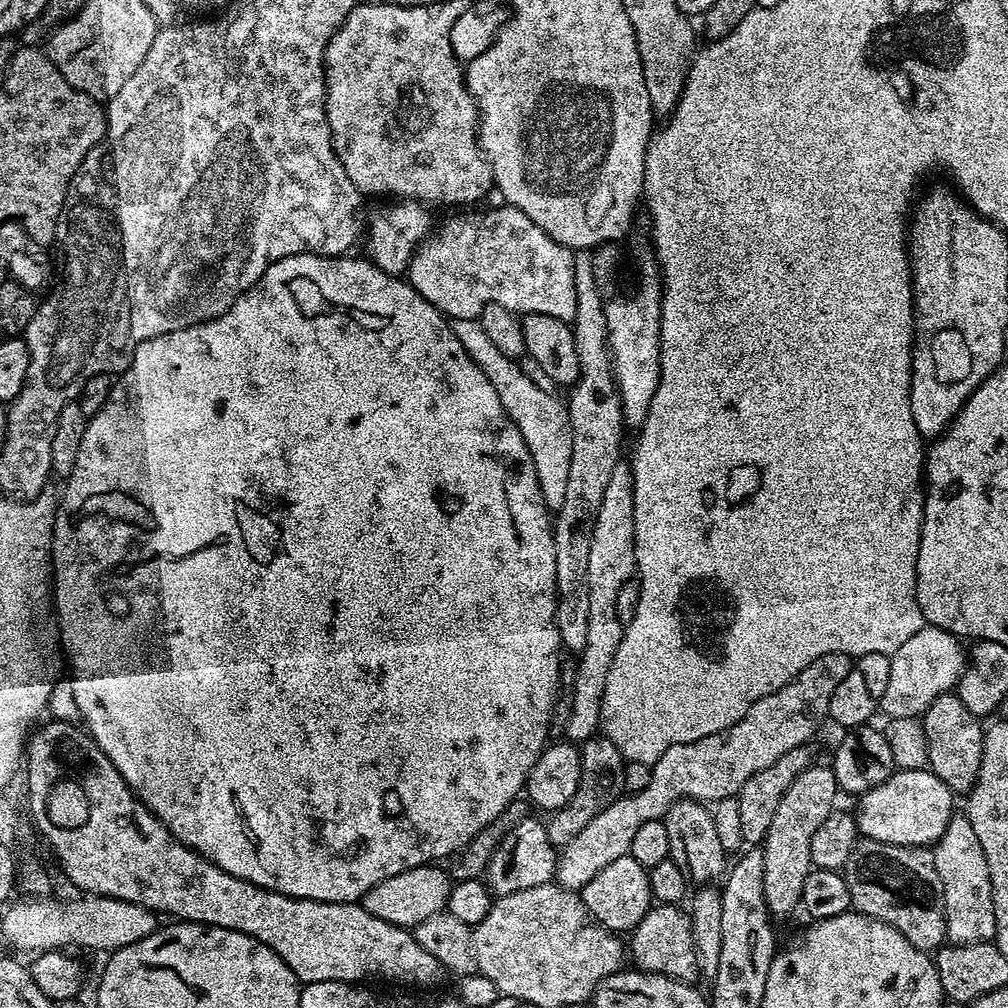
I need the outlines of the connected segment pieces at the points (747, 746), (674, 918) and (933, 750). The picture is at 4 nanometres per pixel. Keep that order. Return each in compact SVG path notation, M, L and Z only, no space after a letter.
M837 652L822 654L822 658L810 662L810 666L806 666L806 670L802 670L802 674L795 676L789 684L782 686L776 692L758 698L758 702L754 702L754 706L750 706L750 710L746 710L744 717L738 722L734 722L734 726L730 726L718 734L708 734L698 738L694 742L670 746L666 750L666 754L662 754L662 758L651 765L650 782L645 789L640 793L621 795L619 800L606 806L606 810L602 810L598 827L596 824L586 826L586 830L582 834L578 834L578 838L574 838L559 849L555 883L564 888L582 890L586 886L586 882L590 882L590 878L594 878L594 874L598 874L598 870L610 866L610 862L614 862L614 858L628 855L630 842L634 842L634 833L638 830L638 826L642 826L645 822L663 820L664 815L668 813L668 807L676 800L715 802L725 800L727 796L736 796L740 787L746 782L746 778L754 778L754 774L758 774L758 770L766 770L766 766L778 762L778 758L782 758L782 754L786 754L789 750L805 747L809 743L807 740L819 730L820 723L825 723L830 698L834 695L838 682L842 682L842 678L846 678L846 674L850 674L852 661L853 657L846 654L838 654Z
M657 903L649 908L648 912L638 922L638 926L632 929L630 933L630 960L632 960L637 969L642 972L657 972L663 976L669 976L675 980L695 981L698 976L696 966L696 946L694 944L694 934L692 933L692 918L687 911L683 912L683 907L675 904Z
M947 694L938 697L922 715L922 723L926 730L926 746L928 747L927 767L946 782L953 794L967 794L976 784L982 766L982 746L984 745L985 725L981 717L970 714L966 706L962 706L959 696Z

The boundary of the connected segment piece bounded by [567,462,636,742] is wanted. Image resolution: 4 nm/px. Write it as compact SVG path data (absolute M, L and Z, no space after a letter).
M619 462L610 474L606 494L602 494L602 506L598 506L598 518L594 522L594 538L590 538L590 630L586 633L586 646L579 653L580 665L572 684L572 705L568 708L569 741L583 742L597 735L606 674L610 674L610 662L614 662L614 654L624 637L624 625L618 618L618 590L622 590L622 582L633 579L635 570L632 470L627 463Z

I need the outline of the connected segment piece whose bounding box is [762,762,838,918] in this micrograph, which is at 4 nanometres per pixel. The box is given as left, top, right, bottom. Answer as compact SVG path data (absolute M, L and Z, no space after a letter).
M816 762L809 763L808 768L802 770L802 774L798 774L798 778L794 778L794 782L790 782L790 790L786 790L786 794L782 794L782 802L778 802L778 810L774 810L768 832L762 841L764 854L762 858L762 890L766 898L769 916L773 918L788 916L792 911L800 908L802 886L806 886L806 878L813 870L810 841L814 839L814 830L818 830L818 826L822 826L822 822L826 822L828 815L834 811L832 799L835 796L838 796L835 774L832 773L832 769L827 763L816 764Z

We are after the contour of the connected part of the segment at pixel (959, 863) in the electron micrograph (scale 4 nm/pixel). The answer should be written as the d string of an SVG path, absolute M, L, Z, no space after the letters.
M954 814L950 818L946 830L942 830L942 834L936 839L931 854L944 898L947 943L983 944L995 941L996 923L990 870L986 866L986 854L982 854L982 842L978 842L978 834L974 834L974 826L970 826L967 815Z

